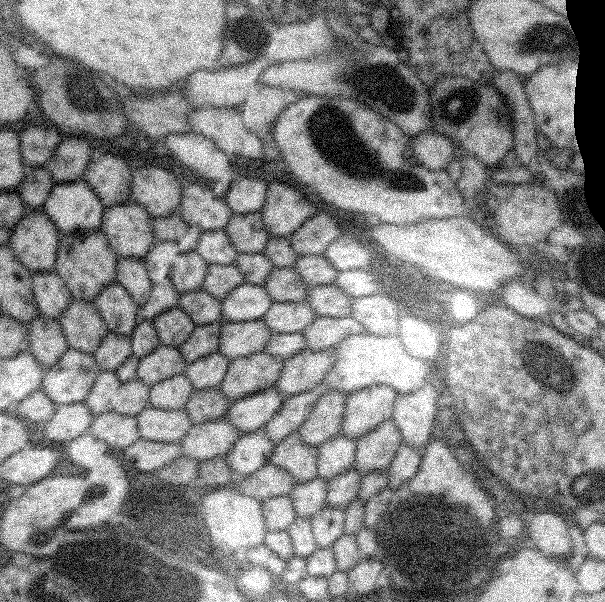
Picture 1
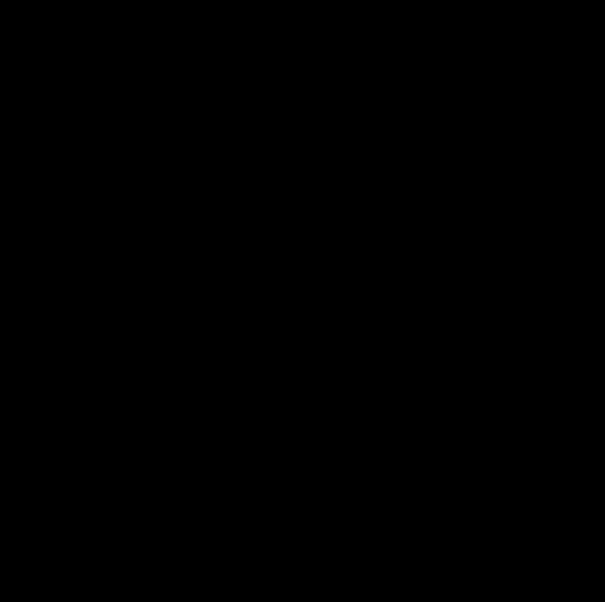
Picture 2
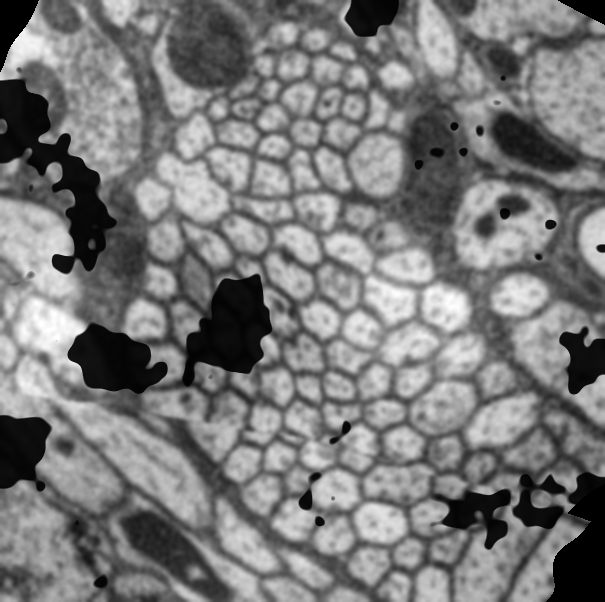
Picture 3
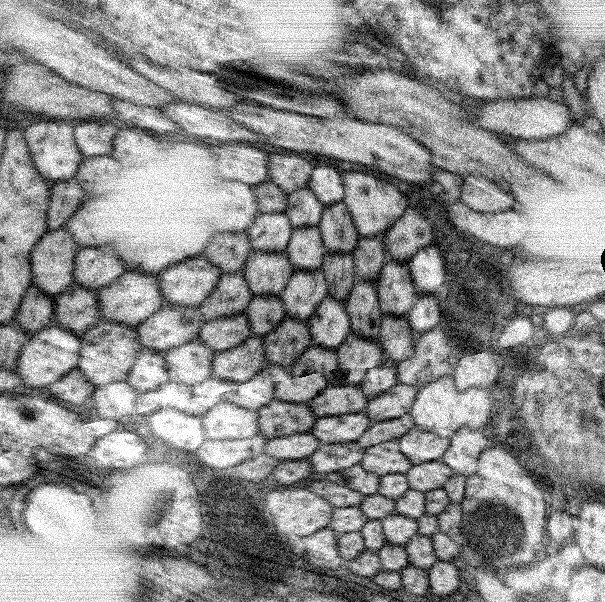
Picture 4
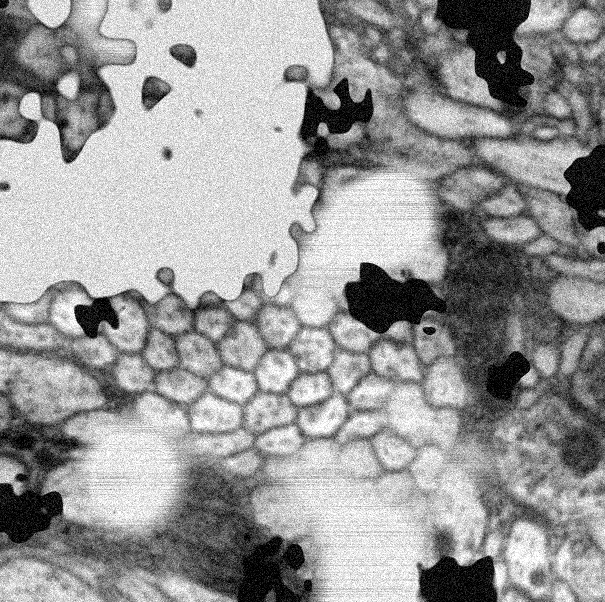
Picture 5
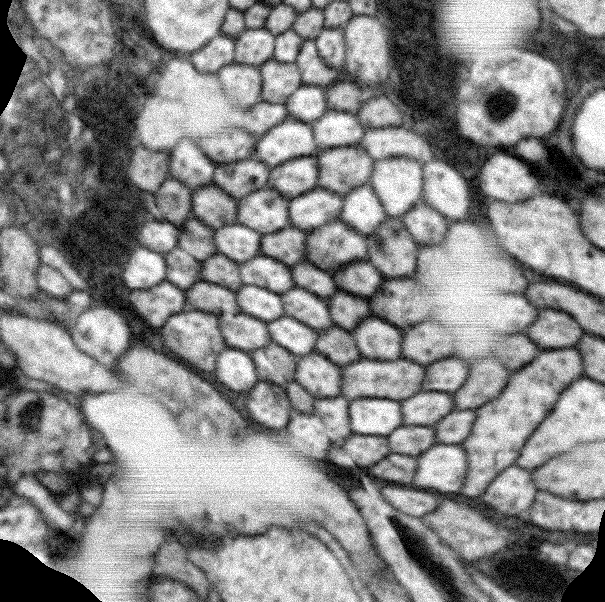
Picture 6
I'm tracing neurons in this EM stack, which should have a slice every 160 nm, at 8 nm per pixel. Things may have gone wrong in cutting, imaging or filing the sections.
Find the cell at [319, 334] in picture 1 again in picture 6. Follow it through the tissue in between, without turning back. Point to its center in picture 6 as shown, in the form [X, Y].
[190, 166]

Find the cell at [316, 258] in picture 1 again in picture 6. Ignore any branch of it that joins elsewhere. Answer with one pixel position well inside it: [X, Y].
[182, 271]

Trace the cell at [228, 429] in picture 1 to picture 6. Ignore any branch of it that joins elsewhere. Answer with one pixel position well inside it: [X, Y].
[333, 127]

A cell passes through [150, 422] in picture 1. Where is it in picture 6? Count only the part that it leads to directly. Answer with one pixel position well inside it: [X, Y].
[396, 184]

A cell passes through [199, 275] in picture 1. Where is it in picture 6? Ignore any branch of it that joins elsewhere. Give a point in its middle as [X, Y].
[308, 308]

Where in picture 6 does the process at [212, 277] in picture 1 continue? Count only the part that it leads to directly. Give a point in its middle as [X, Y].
[274, 276]

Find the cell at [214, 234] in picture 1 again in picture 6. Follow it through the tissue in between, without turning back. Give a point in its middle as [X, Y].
[260, 304]

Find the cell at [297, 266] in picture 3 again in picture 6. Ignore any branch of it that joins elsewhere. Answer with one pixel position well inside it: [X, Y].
[295, 177]

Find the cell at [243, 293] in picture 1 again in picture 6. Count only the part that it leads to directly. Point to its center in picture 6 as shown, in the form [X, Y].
[236, 242]

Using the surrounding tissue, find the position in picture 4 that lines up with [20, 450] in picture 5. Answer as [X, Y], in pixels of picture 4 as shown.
[73, 480]

